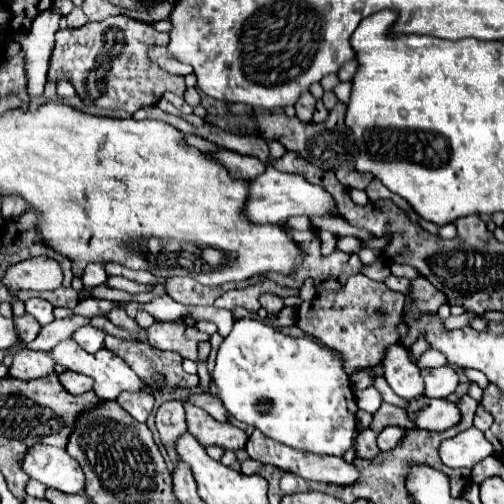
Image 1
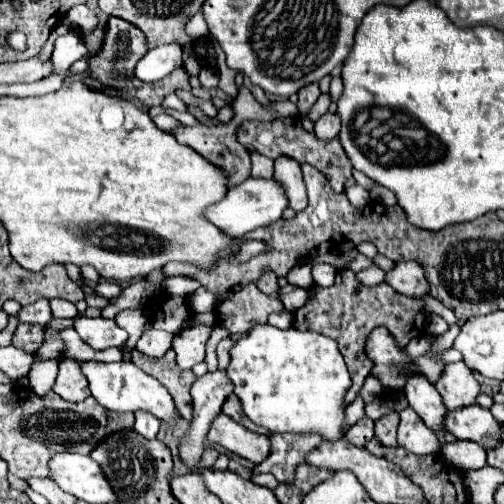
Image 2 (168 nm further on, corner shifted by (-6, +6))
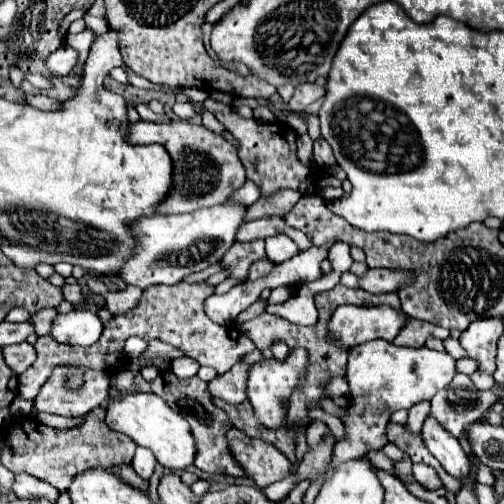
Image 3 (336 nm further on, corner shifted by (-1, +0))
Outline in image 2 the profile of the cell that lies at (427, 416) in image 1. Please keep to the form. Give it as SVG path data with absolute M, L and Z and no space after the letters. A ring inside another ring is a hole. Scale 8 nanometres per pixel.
M472 404L470 408L462 408L458 412L448 412L446 430L454 434L458 440L476 442L478 446L490 450L502 442L502 426L490 414L490 410Z

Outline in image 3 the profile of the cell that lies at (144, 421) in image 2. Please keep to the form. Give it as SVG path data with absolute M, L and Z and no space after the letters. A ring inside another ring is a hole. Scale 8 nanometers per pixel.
M137 446L137 452L135 452L135 456L133 456L133 468L135 468L135 472L137 472L141 478L149 480L151 474L153 474L153 468L155 468L153 452L151 452L149 448L145 448L145 446Z

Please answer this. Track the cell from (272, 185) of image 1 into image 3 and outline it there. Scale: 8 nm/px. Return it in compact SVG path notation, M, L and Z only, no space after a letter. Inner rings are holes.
M225 200L223 204L197 210L193 214L157 214L151 218L137 220L133 226L133 234L137 236L135 256L129 262L125 262L121 270L121 278L127 284L139 286L143 290L151 284L181 282L187 274L199 272L215 264L229 250L229 246L235 244L237 230L245 224L245 214L247 214L247 206ZM183 252L189 252L189 260L185 266L177 262L177 258ZM171 256L175 256L175 264L169 260Z

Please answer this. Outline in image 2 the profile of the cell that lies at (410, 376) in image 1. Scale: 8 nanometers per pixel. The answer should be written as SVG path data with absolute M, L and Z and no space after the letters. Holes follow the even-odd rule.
M410 376L410 382L404 388L404 396L432 432L438 434L438 432L446 430L444 428L446 406L442 402L438 390L434 386L430 386L426 378Z

